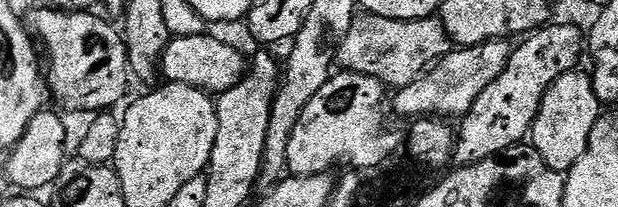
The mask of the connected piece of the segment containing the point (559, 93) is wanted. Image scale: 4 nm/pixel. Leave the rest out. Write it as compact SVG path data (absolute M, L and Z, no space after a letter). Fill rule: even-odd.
M582 69L570 70L561 80L557 80L543 97L537 120L531 125L530 145L549 164L549 168L566 172L575 167L577 160L589 144L589 136L601 117L601 103L595 95L595 83L590 73L582 74Z

